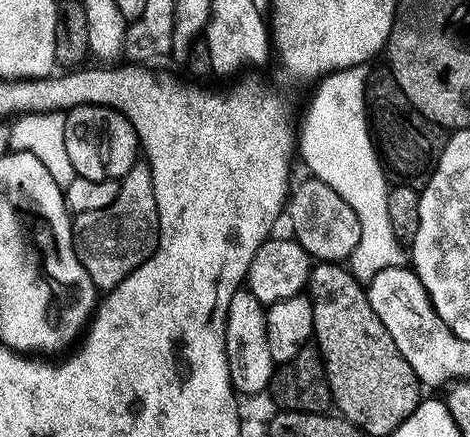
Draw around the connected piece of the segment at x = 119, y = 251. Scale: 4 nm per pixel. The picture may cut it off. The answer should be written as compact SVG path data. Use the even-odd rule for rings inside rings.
M136 162L130 167L130 173L121 177L118 193L112 206L104 210L88 210L73 217L74 253L78 255L80 266L94 283L95 289L109 290L116 287L132 270L136 270L154 253L158 247L158 211L156 198L144 196L144 172L150 172L150 165Z

